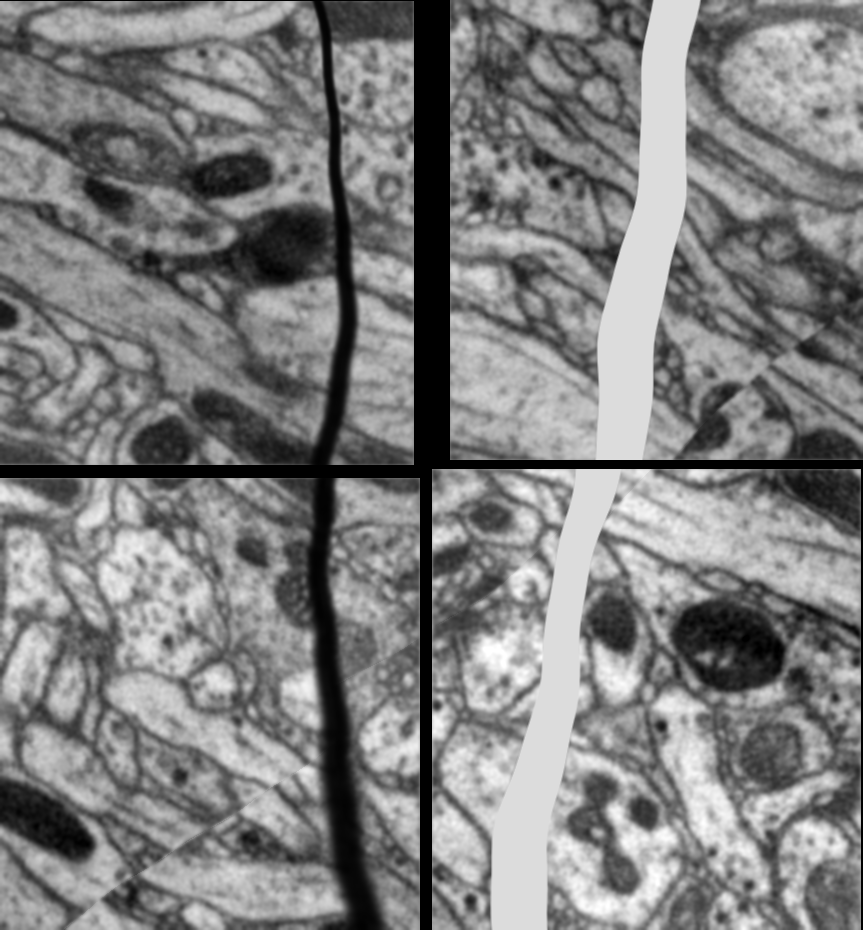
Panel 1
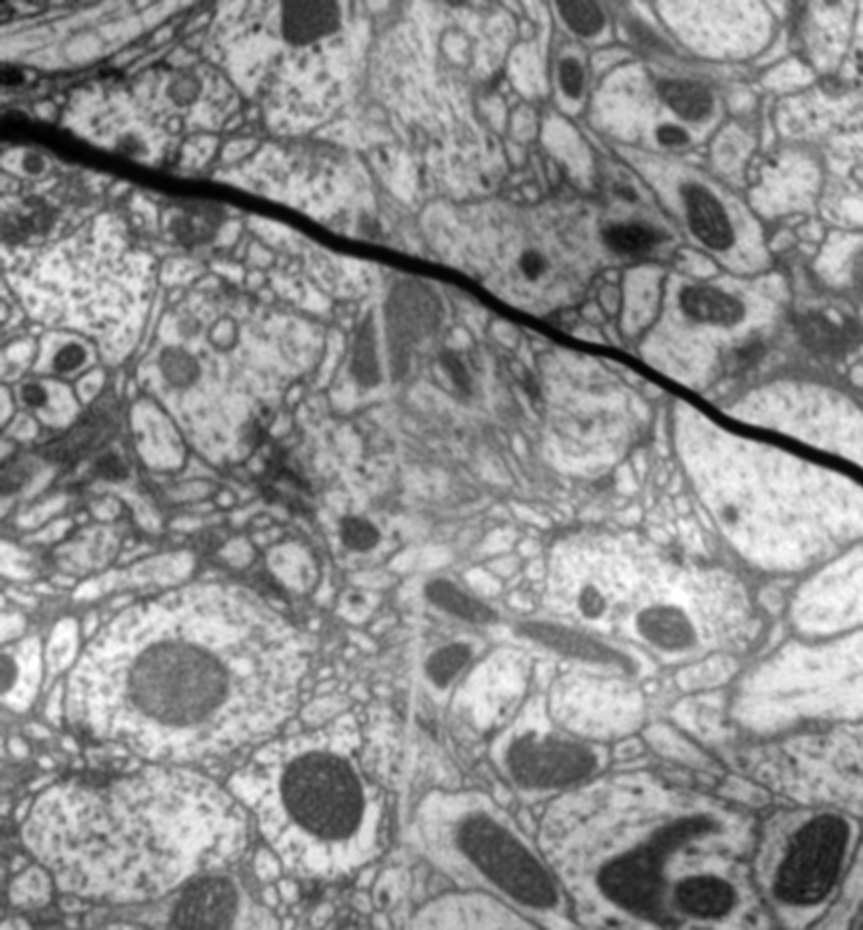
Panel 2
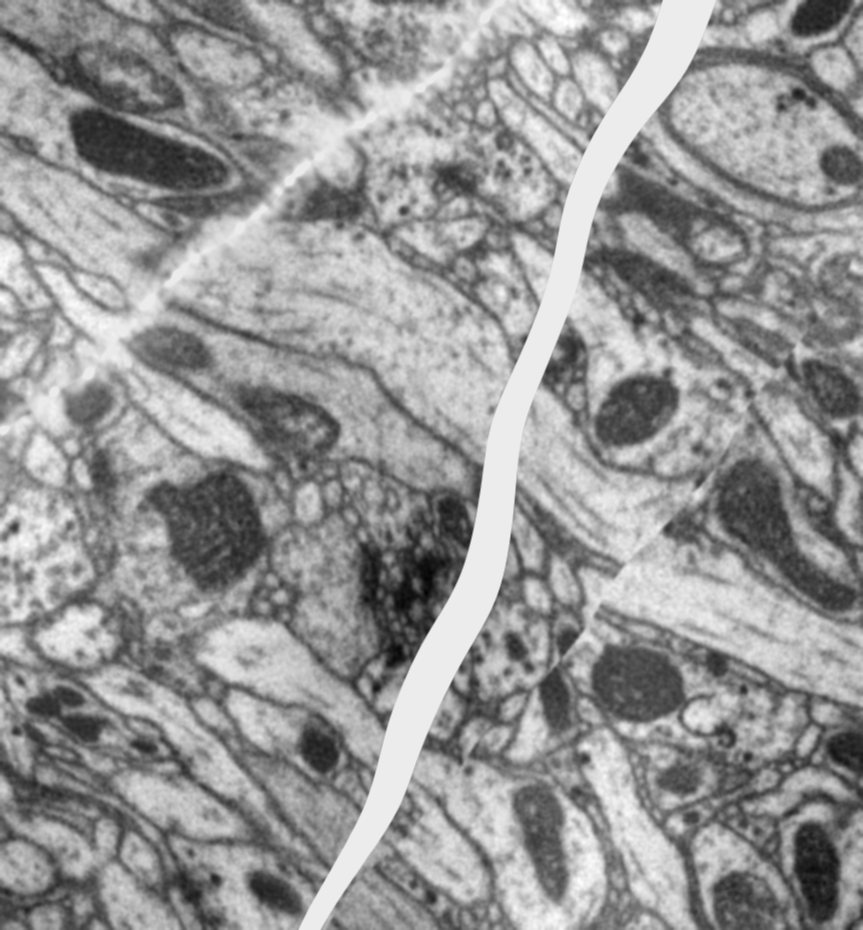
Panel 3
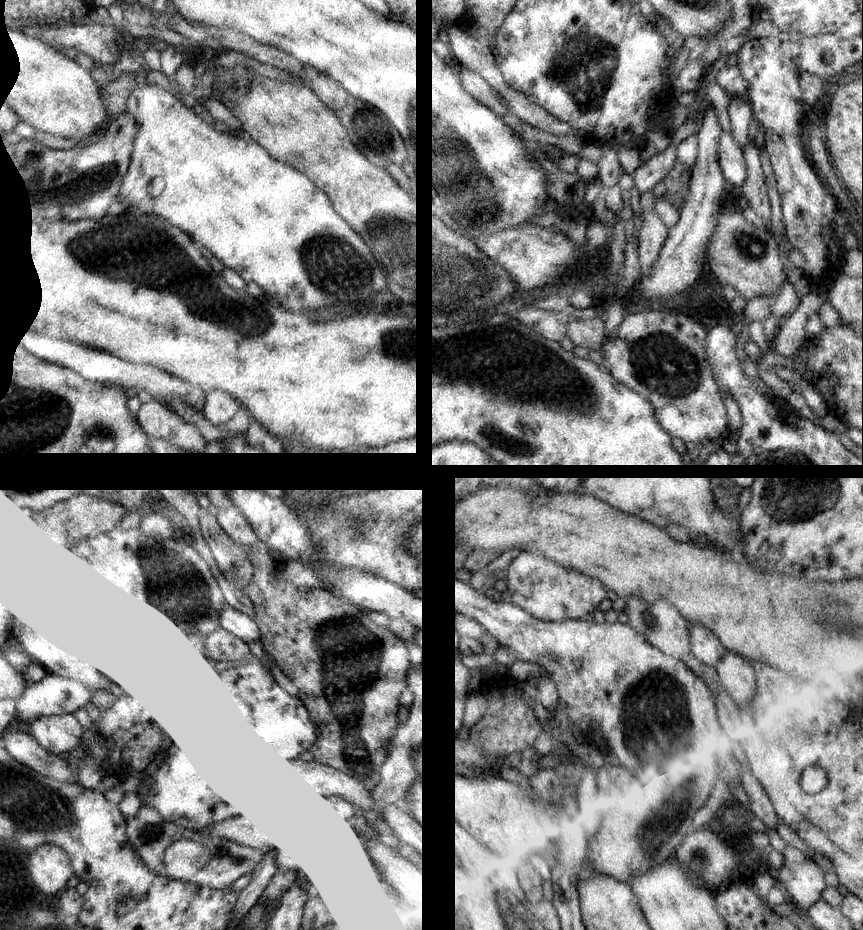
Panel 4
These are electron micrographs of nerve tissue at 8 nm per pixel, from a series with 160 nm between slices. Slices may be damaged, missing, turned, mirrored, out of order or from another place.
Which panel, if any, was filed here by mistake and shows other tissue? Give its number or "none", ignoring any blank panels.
2

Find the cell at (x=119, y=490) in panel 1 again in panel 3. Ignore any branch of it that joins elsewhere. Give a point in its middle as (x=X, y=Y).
(x=37, y=456)

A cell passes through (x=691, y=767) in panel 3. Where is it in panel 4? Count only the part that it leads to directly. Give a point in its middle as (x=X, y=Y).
(x=799, y=875)

